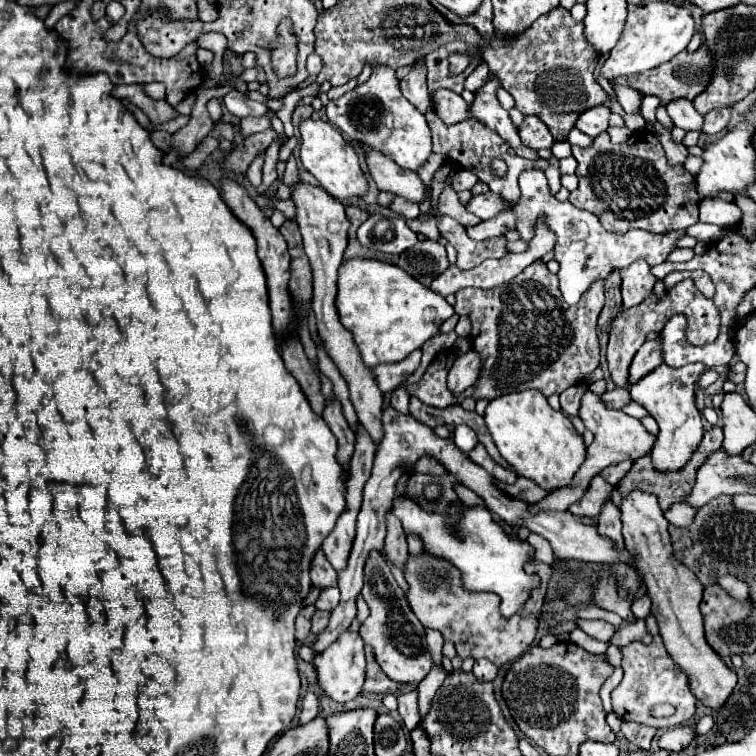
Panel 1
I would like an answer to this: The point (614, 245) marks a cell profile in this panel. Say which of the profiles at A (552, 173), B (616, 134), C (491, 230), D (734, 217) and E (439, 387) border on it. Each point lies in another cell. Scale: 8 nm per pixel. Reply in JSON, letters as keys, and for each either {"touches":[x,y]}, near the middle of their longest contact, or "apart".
{"A":{"touches":[548,185]},"B":"apart","C":{"touches":[515,216]},"D":{"touches":[710,223]},"E":{"touches":[581,294]}}

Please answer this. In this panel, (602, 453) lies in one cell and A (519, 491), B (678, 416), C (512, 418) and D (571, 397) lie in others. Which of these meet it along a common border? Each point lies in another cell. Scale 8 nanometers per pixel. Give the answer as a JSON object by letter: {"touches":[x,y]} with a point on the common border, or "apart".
{"A":{"touches":[544,497]},"B":{"touches":[653,444]},"C":{"touches":[576,472]},"D":{"touches":[580,402]}}

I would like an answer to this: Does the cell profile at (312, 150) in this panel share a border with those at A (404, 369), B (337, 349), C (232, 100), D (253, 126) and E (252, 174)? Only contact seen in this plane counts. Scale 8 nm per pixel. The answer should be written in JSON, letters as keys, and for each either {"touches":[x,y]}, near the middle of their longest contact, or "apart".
{"A":"apart","B":{"touches":[331,195]},"C":"apart","D":"apart","E":"apart"}

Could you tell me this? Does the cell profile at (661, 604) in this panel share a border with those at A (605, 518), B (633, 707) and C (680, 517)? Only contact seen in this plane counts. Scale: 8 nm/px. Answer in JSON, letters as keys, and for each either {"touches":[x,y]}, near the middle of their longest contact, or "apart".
{"A":{"touches":[621,528]},"B":{"touches":[671,658]},"C":{"touches":[665,517]}}

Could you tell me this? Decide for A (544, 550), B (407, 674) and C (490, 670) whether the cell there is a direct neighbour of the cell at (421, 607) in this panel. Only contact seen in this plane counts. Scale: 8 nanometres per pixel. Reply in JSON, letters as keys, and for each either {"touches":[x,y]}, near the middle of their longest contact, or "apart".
{"A":{"touches":[544,562]},"B":{"touches":[413,611]},"C":{"touches":[488,660]}}

